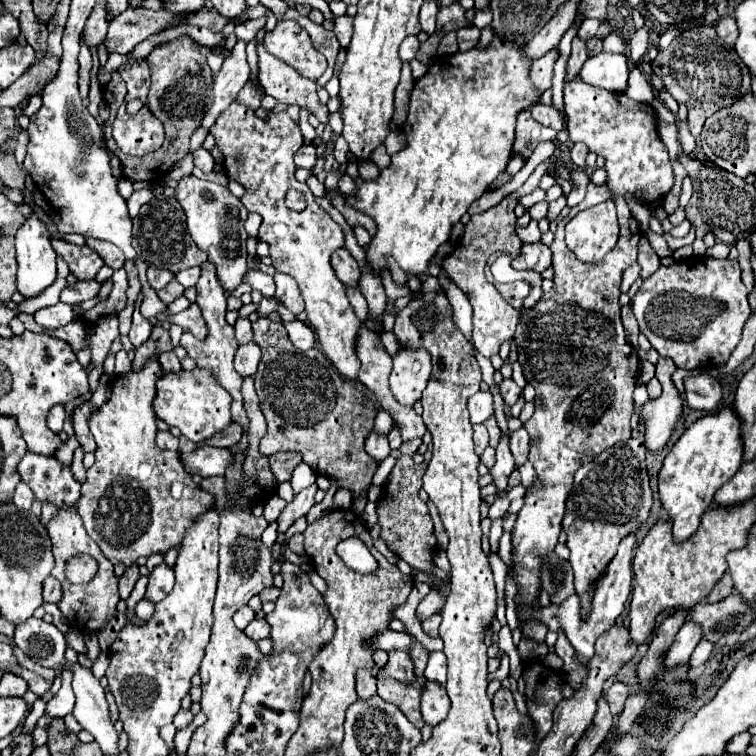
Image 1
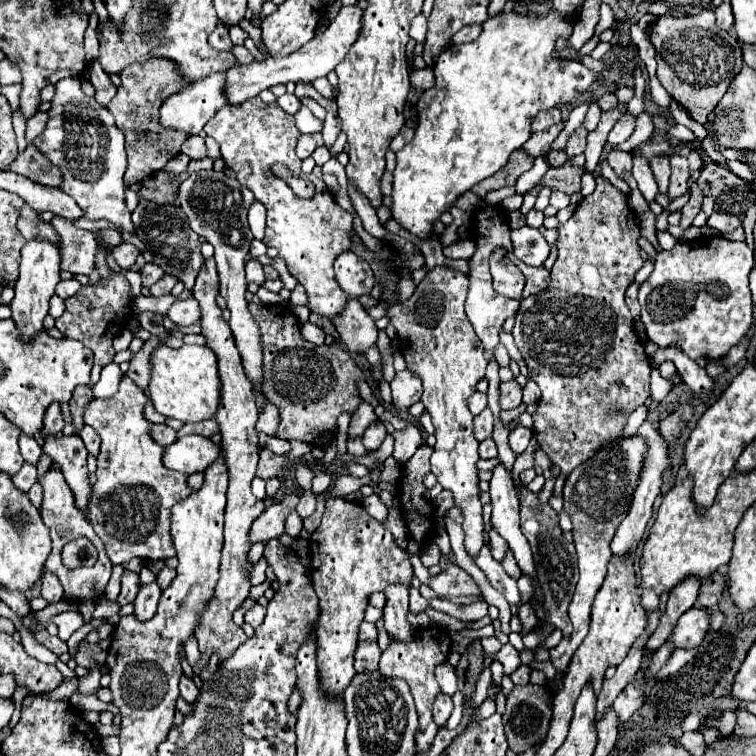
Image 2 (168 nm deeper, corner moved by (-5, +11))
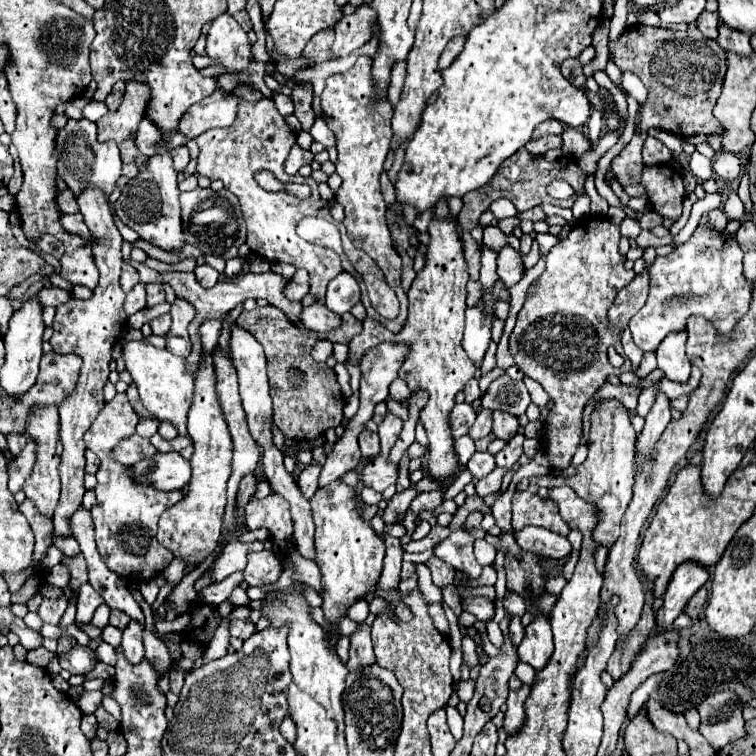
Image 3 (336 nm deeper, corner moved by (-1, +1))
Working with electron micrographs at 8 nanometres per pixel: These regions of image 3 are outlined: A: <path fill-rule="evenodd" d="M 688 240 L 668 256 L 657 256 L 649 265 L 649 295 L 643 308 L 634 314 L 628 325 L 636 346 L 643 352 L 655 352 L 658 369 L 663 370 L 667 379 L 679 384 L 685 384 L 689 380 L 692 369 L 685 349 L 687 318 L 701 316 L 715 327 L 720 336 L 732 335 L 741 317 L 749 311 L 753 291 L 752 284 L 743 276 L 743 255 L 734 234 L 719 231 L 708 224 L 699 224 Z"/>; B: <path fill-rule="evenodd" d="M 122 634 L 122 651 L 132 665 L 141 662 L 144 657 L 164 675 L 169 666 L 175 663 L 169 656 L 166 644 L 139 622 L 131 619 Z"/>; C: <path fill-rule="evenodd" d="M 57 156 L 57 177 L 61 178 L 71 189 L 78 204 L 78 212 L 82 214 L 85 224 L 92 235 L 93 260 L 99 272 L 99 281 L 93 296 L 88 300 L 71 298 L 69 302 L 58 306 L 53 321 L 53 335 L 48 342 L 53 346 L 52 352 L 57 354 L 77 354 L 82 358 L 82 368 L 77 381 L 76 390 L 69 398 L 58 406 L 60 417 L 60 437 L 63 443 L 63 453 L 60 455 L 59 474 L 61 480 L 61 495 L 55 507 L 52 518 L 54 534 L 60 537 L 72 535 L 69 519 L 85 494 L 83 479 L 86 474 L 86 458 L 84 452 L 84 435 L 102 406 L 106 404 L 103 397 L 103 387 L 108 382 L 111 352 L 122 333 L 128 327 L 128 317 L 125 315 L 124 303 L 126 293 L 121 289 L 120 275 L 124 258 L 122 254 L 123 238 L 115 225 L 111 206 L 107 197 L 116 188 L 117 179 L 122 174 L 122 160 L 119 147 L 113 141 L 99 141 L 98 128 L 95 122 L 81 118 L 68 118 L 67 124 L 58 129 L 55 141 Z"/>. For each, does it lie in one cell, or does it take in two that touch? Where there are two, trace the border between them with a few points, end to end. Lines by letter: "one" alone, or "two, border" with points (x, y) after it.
A: two, border (685, 331), (677, 330), (670, 332), (656, 347), (656, 351)
B: two, border (144, 627), (141, 631), (144, 656)
C: two, border (77, 197), (87, 185), (95, 185), (106, 197)

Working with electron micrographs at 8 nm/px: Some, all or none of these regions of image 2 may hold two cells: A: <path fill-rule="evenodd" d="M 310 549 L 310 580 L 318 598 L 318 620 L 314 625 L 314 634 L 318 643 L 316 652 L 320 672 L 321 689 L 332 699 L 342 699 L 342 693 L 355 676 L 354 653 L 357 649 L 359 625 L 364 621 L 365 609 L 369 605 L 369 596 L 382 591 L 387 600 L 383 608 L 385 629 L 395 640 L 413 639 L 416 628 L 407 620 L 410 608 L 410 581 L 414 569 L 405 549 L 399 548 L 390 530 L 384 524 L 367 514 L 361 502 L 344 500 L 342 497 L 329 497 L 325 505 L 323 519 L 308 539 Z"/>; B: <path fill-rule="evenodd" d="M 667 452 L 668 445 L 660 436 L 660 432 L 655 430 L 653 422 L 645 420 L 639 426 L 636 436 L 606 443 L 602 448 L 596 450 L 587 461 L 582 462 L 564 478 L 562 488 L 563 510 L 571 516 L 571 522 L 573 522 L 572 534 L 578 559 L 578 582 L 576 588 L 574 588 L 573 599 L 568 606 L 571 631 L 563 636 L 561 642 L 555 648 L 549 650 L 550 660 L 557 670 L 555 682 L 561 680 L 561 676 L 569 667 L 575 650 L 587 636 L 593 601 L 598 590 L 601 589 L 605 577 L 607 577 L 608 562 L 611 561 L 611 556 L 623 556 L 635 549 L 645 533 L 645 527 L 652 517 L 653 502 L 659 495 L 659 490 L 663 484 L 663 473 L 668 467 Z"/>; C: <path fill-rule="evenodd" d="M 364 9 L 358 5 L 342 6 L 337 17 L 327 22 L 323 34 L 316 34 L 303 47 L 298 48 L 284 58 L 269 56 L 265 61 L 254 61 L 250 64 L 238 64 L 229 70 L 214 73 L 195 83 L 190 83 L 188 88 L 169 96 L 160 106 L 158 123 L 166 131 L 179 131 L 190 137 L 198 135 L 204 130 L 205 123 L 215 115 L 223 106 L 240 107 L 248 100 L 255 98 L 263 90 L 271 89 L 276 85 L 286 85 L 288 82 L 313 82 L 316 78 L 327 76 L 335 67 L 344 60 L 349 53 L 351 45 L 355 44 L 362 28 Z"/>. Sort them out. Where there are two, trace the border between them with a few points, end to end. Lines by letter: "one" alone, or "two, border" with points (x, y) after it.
A: two, border (409, 585), (402, 582), (393, 582), (387, 584), (381, 590)
B: two, border (637, 435), (645, 445), (644, 458), (628, 509), (610, 539), (612, 554)
C: two, border (226, 71), (221, 85), (221, 94), (226, 104)

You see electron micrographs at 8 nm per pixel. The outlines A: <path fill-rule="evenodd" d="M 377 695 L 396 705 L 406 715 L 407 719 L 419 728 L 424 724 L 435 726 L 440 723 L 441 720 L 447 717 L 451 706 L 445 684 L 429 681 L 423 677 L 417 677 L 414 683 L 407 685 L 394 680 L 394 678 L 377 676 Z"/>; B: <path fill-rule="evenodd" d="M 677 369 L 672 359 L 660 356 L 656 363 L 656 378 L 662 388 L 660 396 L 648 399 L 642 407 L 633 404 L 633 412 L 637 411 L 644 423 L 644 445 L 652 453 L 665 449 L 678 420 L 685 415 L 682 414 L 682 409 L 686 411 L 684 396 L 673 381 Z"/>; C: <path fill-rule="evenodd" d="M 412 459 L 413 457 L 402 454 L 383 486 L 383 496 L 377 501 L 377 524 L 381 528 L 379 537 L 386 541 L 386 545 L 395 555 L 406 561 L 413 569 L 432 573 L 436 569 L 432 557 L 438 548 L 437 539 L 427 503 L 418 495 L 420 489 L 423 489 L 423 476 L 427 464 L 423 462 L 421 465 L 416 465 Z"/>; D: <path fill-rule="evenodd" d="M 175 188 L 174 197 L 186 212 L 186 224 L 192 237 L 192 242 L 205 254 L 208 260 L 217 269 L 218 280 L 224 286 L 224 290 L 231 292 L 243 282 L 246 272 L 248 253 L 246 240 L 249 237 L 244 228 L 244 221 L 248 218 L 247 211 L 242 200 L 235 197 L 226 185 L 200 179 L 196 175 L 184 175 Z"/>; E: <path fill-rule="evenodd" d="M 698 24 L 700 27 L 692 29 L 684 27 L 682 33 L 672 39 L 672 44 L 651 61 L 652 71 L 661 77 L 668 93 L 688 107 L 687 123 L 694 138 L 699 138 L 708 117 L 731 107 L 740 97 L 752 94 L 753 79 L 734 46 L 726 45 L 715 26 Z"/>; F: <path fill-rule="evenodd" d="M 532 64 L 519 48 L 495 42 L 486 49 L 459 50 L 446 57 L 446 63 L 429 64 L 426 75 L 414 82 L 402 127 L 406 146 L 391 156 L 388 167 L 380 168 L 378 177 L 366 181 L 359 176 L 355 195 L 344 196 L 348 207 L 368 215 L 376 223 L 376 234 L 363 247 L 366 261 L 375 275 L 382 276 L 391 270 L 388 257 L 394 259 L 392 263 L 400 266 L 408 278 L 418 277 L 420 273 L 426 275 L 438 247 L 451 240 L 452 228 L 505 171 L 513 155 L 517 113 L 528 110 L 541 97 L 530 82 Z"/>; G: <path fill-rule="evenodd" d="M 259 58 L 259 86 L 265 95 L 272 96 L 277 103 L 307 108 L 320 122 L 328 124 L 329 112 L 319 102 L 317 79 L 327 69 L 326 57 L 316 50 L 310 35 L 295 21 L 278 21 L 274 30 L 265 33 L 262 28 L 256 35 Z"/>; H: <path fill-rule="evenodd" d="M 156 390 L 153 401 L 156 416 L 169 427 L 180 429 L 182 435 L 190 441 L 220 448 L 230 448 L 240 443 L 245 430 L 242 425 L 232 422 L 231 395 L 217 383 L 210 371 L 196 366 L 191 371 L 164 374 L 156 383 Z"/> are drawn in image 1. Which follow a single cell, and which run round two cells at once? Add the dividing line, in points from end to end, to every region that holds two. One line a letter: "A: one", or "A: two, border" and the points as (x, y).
A: two, border (425, 679), (421, 684), (422, 688), (419, 692), (419, 709), (422, 720), (425, 723)
B: one
C: one
D: one
E: one
F: one
G: two, border (265, 33), (262, 45), (269, 52), (289, 64), (302, 76), (315, 81)
H: two, border (232, 423), (218, 433), (205, 442)

